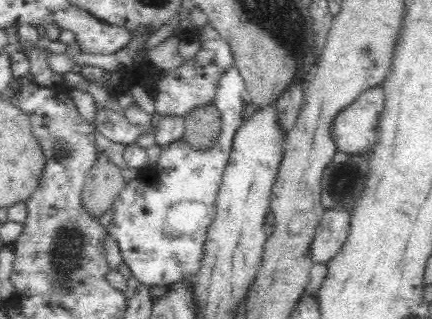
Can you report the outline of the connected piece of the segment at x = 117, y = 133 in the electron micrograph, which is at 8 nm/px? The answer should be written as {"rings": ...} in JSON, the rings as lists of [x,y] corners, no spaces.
{"rings":[[[97,108],[95,118],[93,119],[94,127],[103,136],[124,143],[124,145],[134,145],[142,137],[153,138],[154,135],[142,135],[142,133],[156,133],[157,127],[148,123],[146,125],[131,124],[127,118],[110,108]]]}

